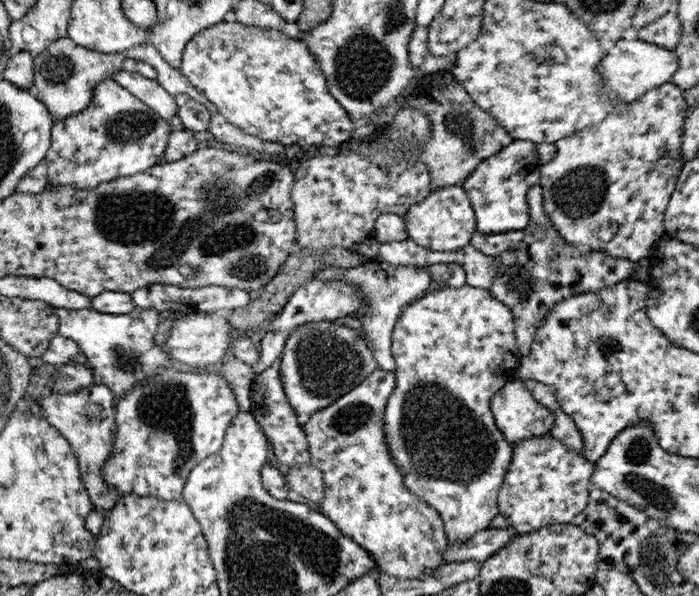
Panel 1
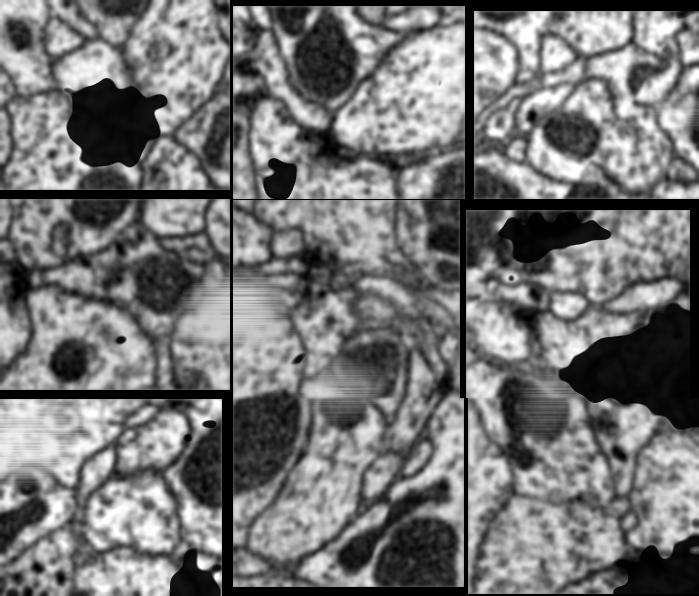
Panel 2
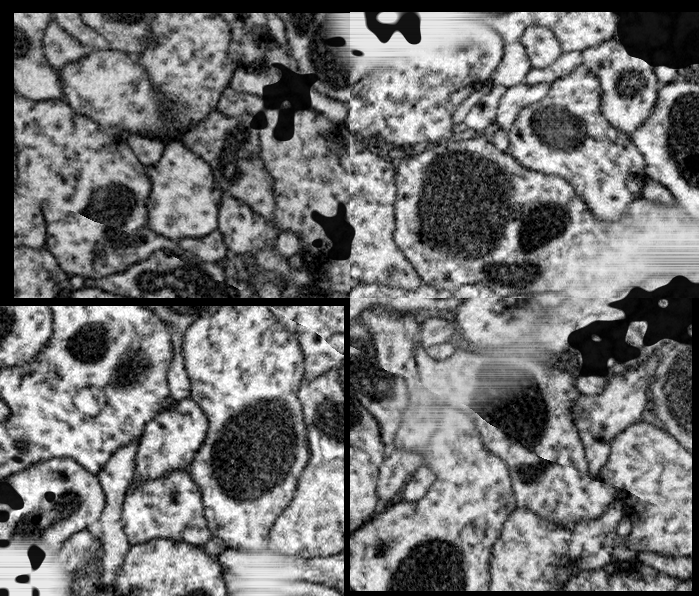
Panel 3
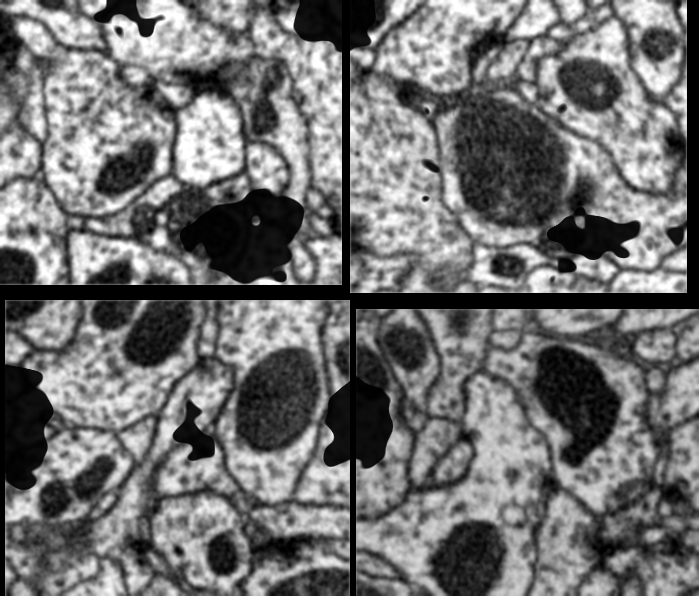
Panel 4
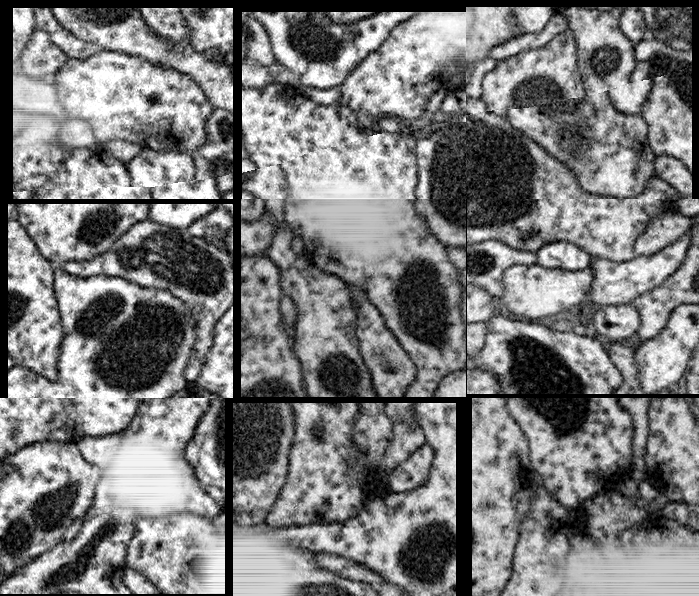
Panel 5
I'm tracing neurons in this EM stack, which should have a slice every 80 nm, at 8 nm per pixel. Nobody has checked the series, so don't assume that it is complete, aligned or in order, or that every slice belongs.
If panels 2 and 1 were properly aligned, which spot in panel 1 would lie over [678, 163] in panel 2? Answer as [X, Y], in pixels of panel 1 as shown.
[31, 183]

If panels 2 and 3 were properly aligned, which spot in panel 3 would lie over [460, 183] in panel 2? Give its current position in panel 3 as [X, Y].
[457, 180]

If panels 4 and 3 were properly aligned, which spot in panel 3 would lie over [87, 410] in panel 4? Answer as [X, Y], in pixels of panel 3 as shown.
[56, 439]

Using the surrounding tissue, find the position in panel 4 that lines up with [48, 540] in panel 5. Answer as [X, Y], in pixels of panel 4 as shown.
[78, 512]

